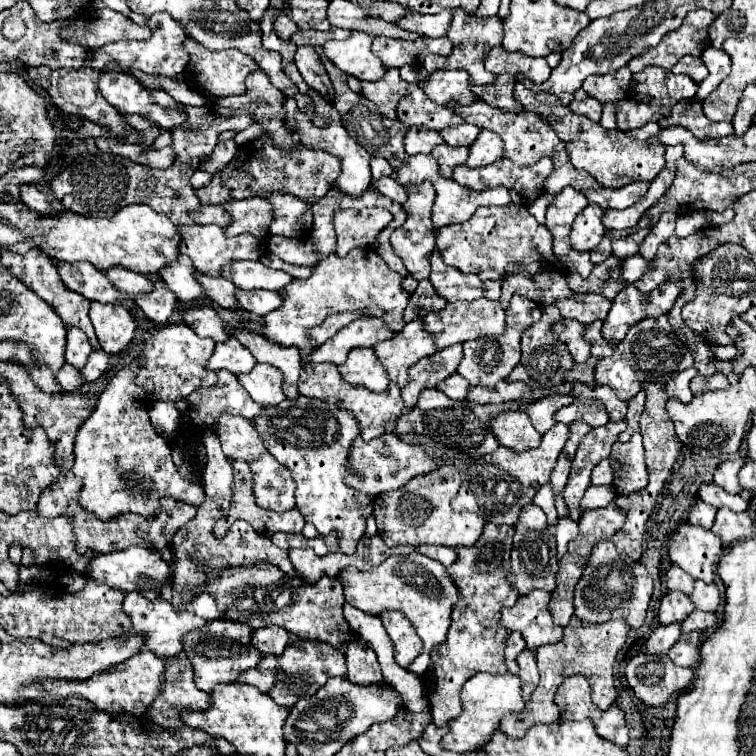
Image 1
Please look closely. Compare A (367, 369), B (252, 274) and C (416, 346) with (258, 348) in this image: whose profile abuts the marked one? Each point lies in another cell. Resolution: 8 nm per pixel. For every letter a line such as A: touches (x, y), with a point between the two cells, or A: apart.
A: apart
B: apart
C: apart

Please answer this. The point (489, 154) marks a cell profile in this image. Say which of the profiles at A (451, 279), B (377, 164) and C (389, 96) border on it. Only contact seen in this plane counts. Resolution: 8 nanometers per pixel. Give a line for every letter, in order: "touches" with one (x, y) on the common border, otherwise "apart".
A: apart
B: apart
C: apart

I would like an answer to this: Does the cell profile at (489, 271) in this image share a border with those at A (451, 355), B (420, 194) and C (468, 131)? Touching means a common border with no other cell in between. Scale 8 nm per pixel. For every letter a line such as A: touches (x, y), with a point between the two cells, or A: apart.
A: apart
B: touches (434, 239)
C: apart

